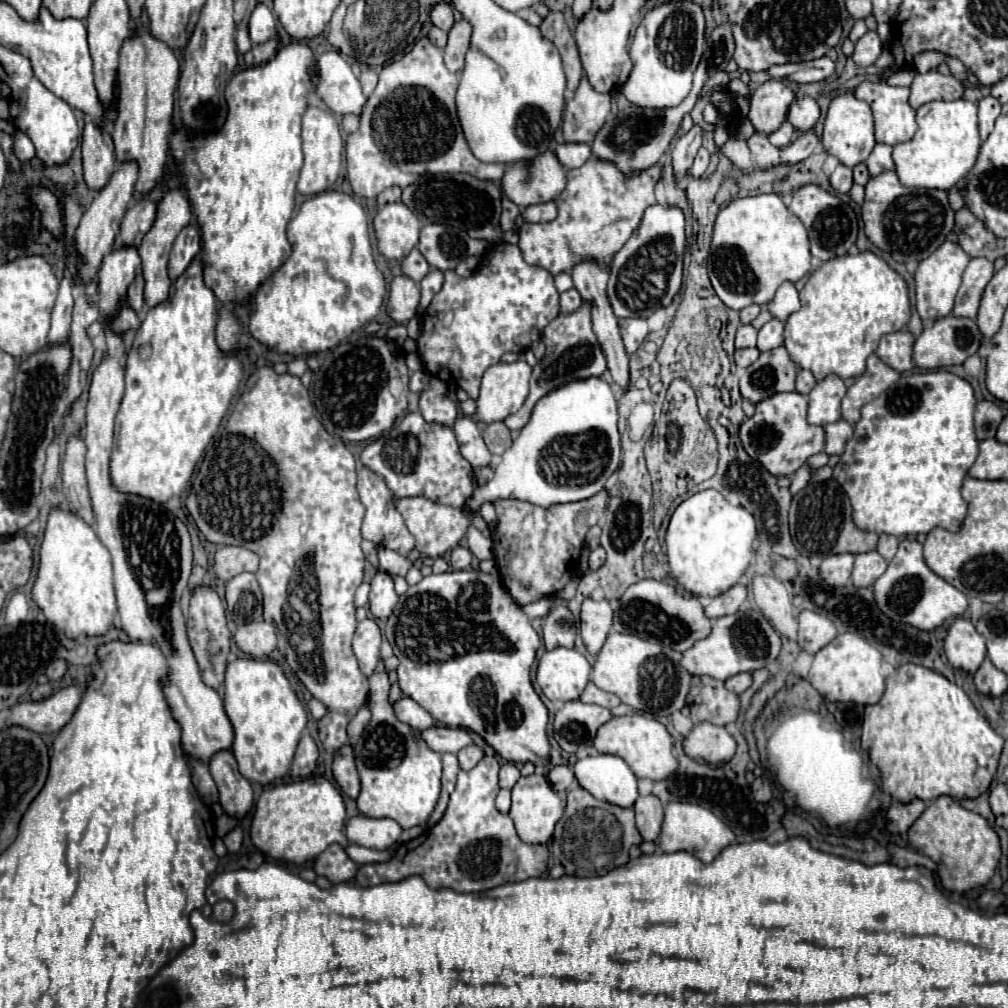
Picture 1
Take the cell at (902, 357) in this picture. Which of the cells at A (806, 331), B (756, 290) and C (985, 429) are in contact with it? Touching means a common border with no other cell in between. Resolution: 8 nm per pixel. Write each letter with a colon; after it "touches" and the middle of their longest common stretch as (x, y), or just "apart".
A: touches (886, 334)
B: apart
C: apart

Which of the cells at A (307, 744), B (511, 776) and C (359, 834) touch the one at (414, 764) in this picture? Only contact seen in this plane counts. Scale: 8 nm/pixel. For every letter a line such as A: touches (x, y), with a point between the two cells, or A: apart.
A: apart
B: apart
C: touches (382, 817)

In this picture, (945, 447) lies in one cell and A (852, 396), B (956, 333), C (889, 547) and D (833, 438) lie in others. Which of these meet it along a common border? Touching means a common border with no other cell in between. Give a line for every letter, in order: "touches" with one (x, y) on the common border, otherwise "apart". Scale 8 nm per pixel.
A: touches (875, 398)
B: touches (934, 369)
C: touches (890, 534)
D: touches (847, 441)

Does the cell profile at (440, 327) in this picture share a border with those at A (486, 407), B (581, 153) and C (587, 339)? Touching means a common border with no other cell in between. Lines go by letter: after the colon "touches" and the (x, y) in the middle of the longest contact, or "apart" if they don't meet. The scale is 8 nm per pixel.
A: touches (483, 375)
B: apart
C: touches (548, 324)

